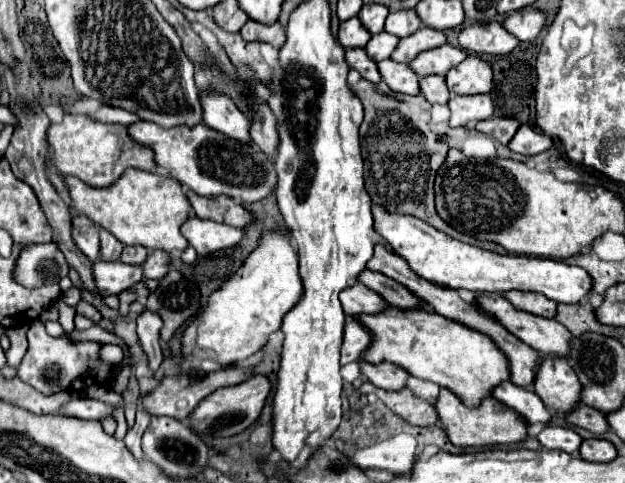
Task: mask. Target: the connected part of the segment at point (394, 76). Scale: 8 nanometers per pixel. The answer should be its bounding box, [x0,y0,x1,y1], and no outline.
[378,60,420,94]

